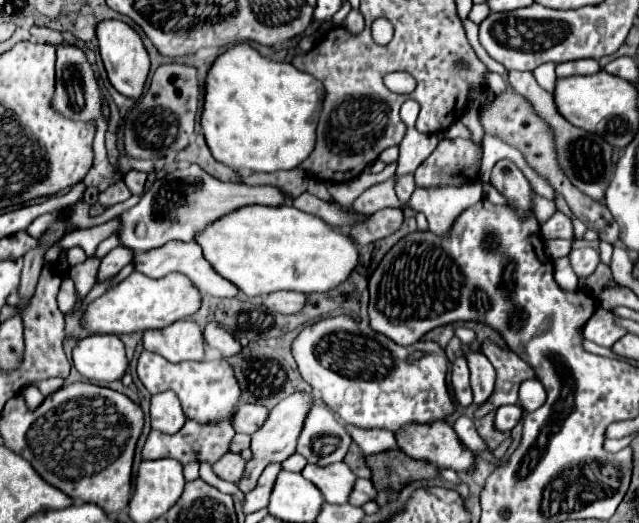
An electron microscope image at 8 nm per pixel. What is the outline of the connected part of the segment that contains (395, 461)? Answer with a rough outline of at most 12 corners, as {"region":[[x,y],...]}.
{"region":[[401,449],[369,455],[377,503],[389,505],[411,479],[437,479],[435,465]]}

